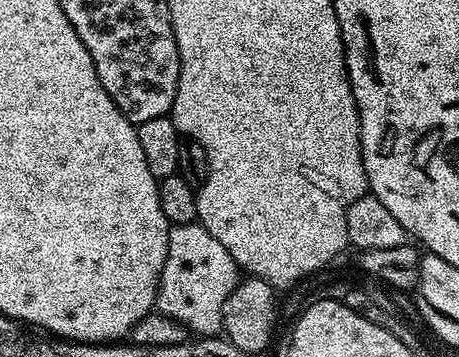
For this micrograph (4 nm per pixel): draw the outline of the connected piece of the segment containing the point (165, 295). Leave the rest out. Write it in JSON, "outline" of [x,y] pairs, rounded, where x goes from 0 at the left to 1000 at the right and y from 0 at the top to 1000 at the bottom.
{"outline":[[[431,622],[379,630],[368,655],[362,731],[346,776],[346,815],[338,821],[344,871],[397,908],[410,933],[442,947],[466,944],[486,916],[492,840],[525,787],[521,748],[490,689]]]}

